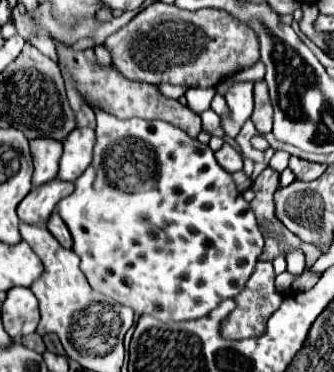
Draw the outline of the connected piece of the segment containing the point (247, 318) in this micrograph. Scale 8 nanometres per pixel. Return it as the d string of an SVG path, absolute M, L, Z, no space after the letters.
M258 261L256 263L256 269L254 269L252 277L248 279L244 291L238 297L234 297L238 307L222 323L222 335L226 339L246 339L246 337L258 337L258 335L266 333L266 321L272 317L272 313L282 303L282 293L276 291L274 277L276 277L276 273L274 273L270 261Z

